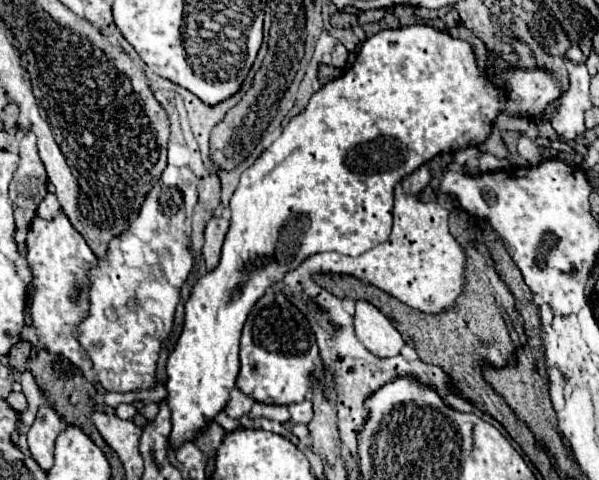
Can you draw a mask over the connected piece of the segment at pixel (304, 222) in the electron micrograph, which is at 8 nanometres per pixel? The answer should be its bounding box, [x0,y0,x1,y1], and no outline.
[167,26,561,450]

